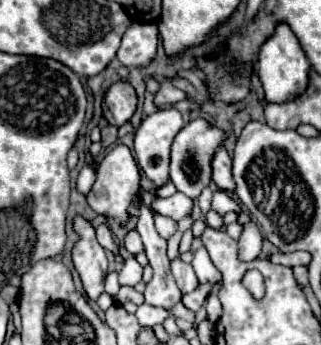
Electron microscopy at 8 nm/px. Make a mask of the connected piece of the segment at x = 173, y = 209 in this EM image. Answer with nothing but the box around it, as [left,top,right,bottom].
[152,193,194,221]

